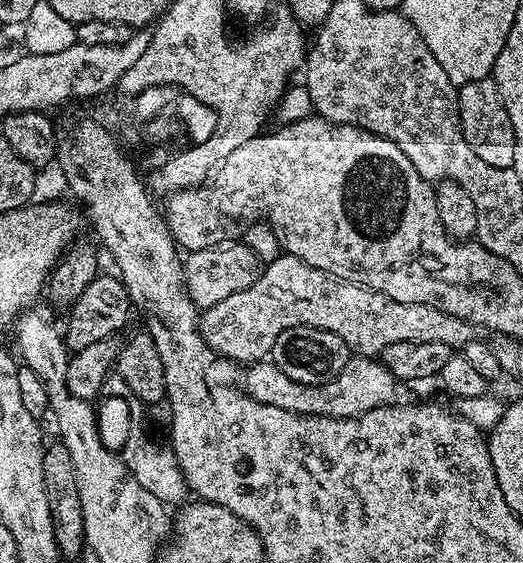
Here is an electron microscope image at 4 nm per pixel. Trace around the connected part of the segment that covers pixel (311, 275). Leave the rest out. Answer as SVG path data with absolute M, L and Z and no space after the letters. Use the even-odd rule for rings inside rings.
M281 254L277 260L266 265L260 277L249 288L238 290L230 294L230 298L203 309L199 318L200 333L209 349L228 360L241 360L244 366L265 359L271 353L278 334L282 334L284 328L293 328L299 324L330 330L338 334L338 338L342 338L342 342L346 342L346 346L355 355L373 358L379 357L380 352L390 346L390 342L442 342L453 350L463 350L478 336L477 329L462 318L446 314L434 306L398 302L386 294L375 292L373 288L352 284L349 280L339 280L329 272L302 262L297 256L287 254Z

